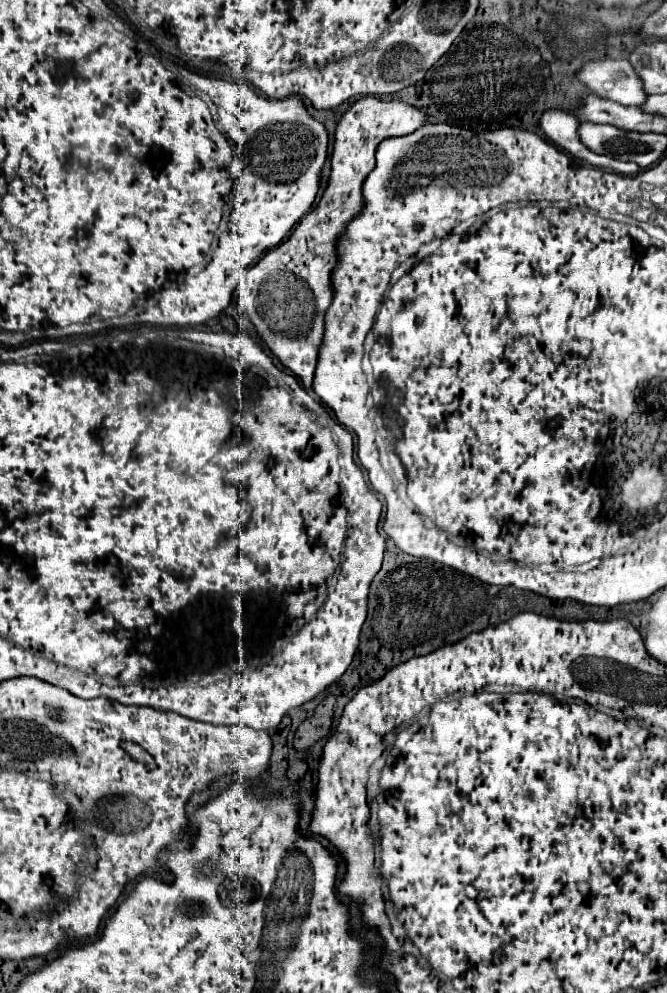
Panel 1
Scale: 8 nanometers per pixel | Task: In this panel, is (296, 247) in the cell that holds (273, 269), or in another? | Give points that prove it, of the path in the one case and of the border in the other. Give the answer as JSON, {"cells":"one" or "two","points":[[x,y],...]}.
{"cells":"one","points":[[279,252]]}

